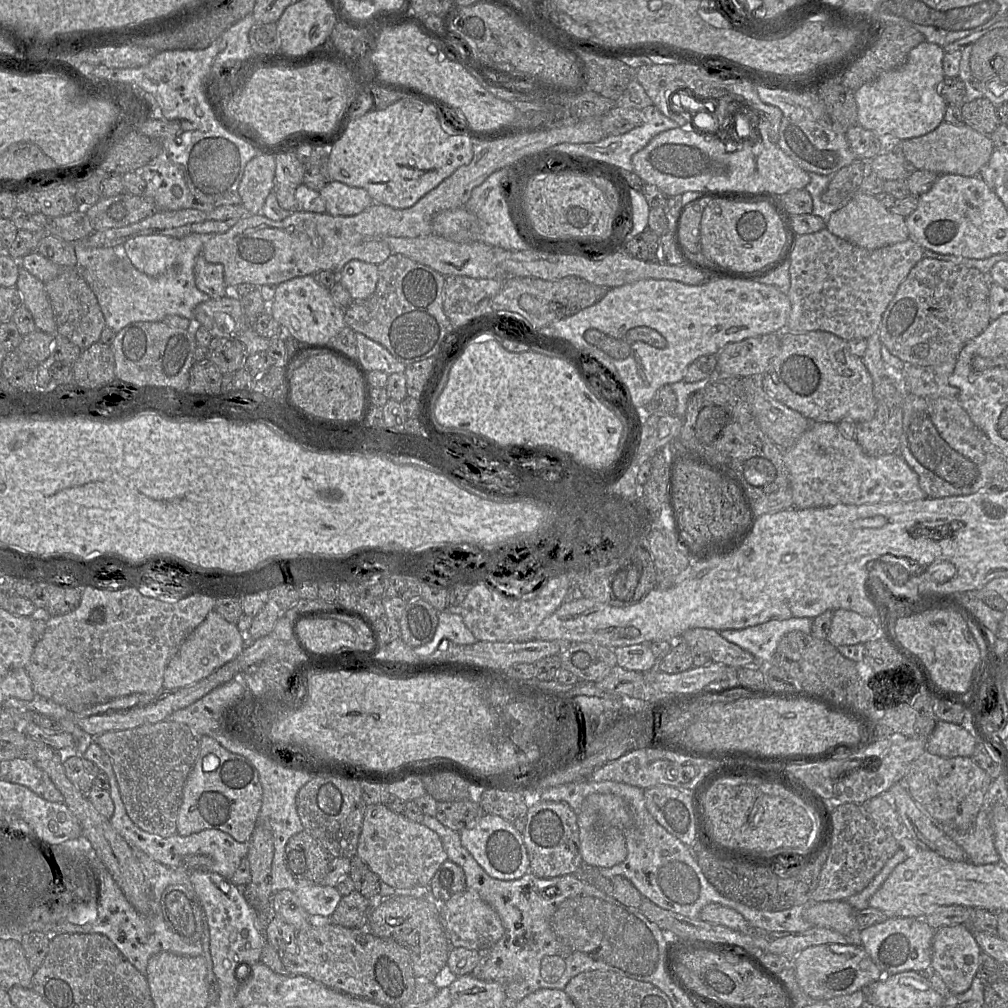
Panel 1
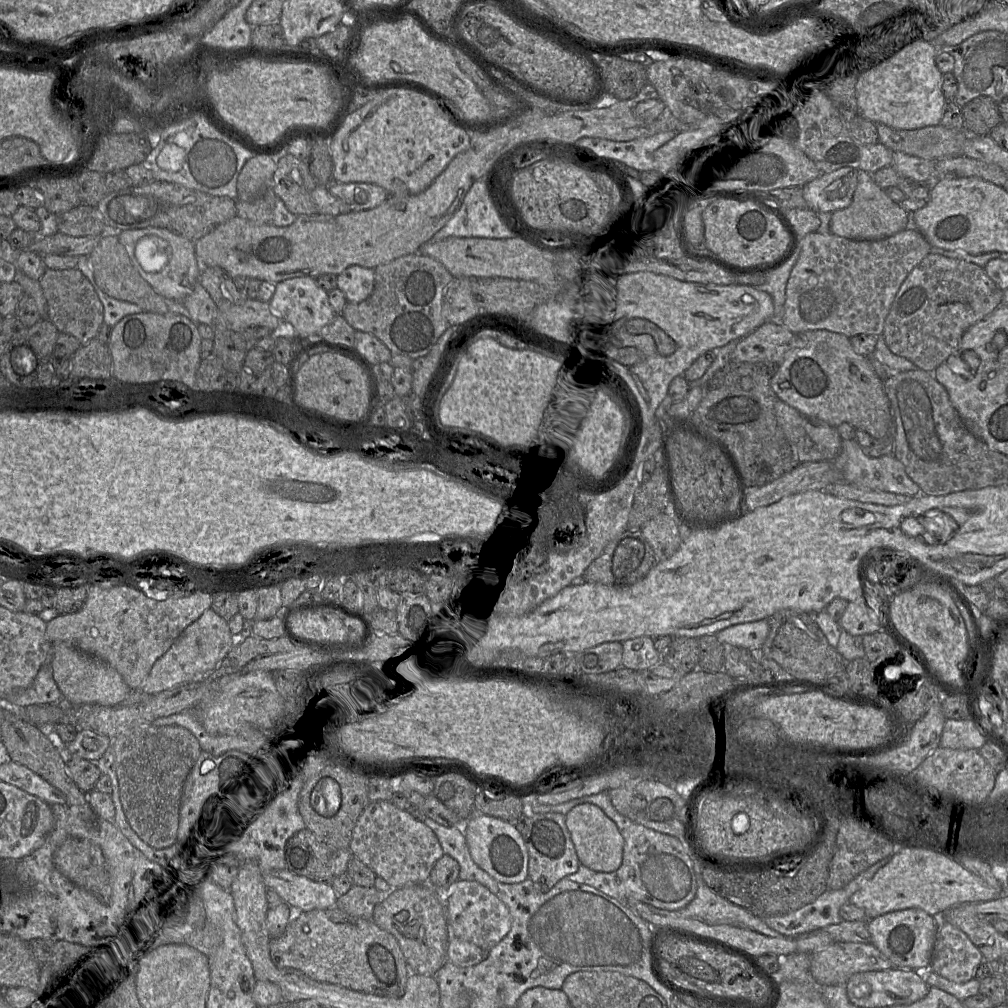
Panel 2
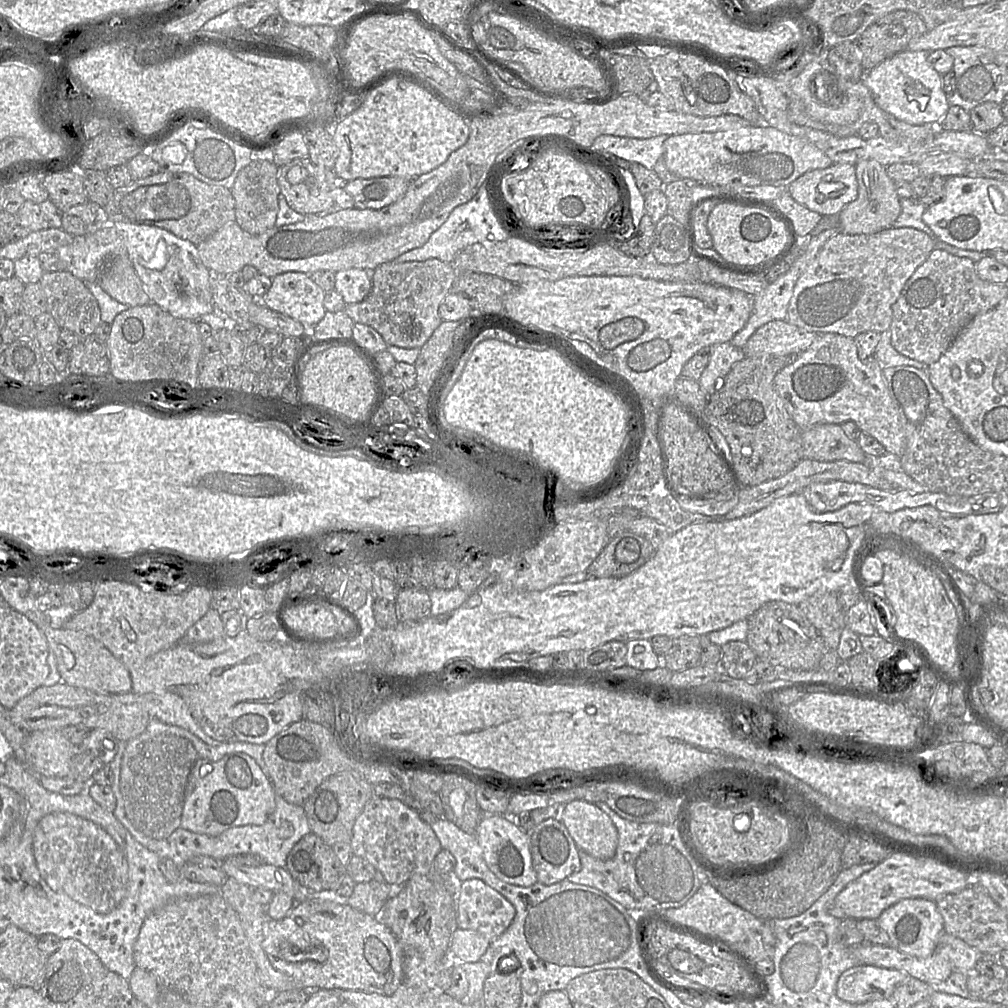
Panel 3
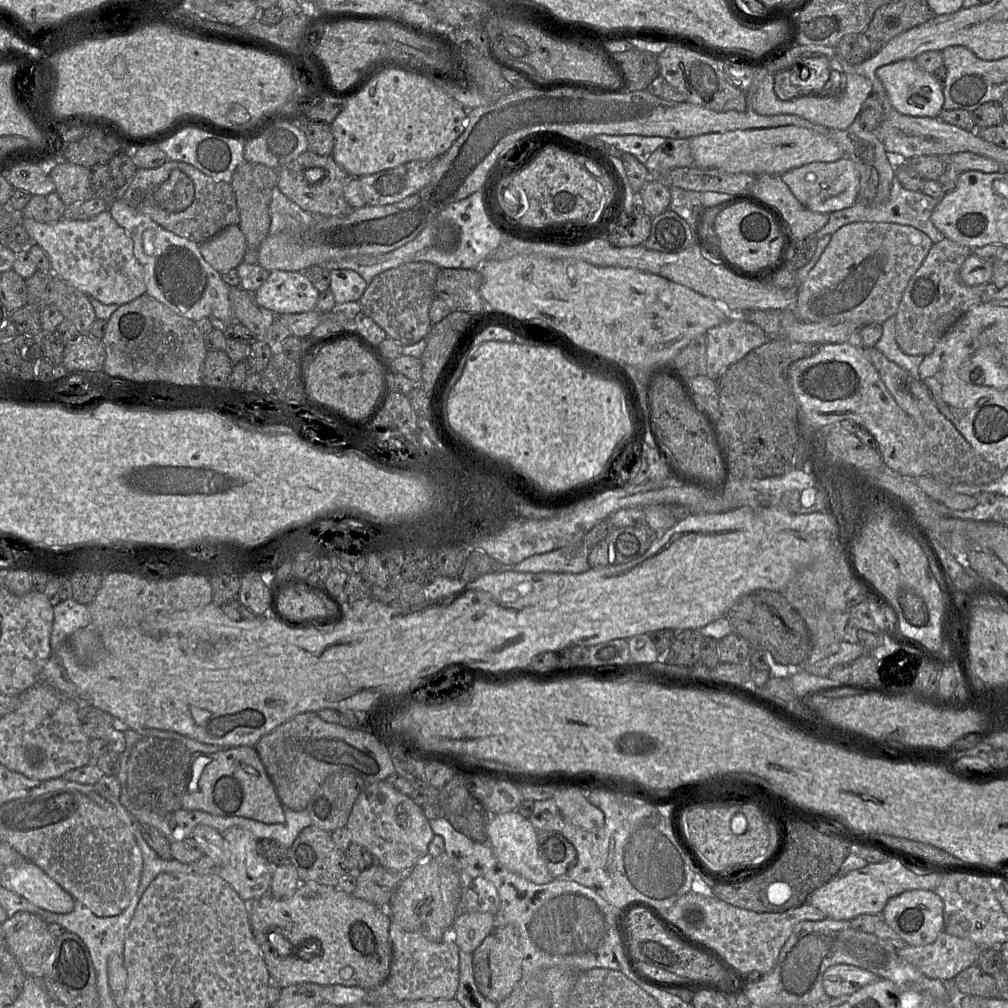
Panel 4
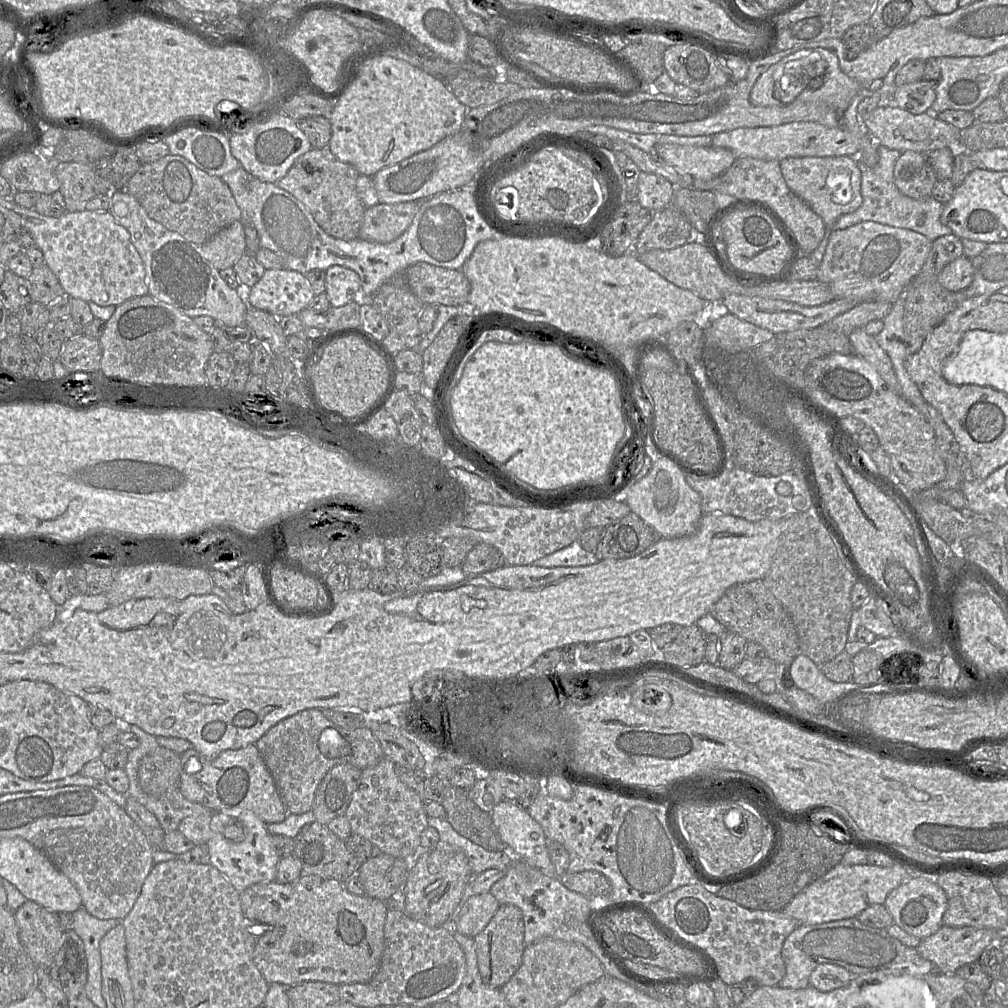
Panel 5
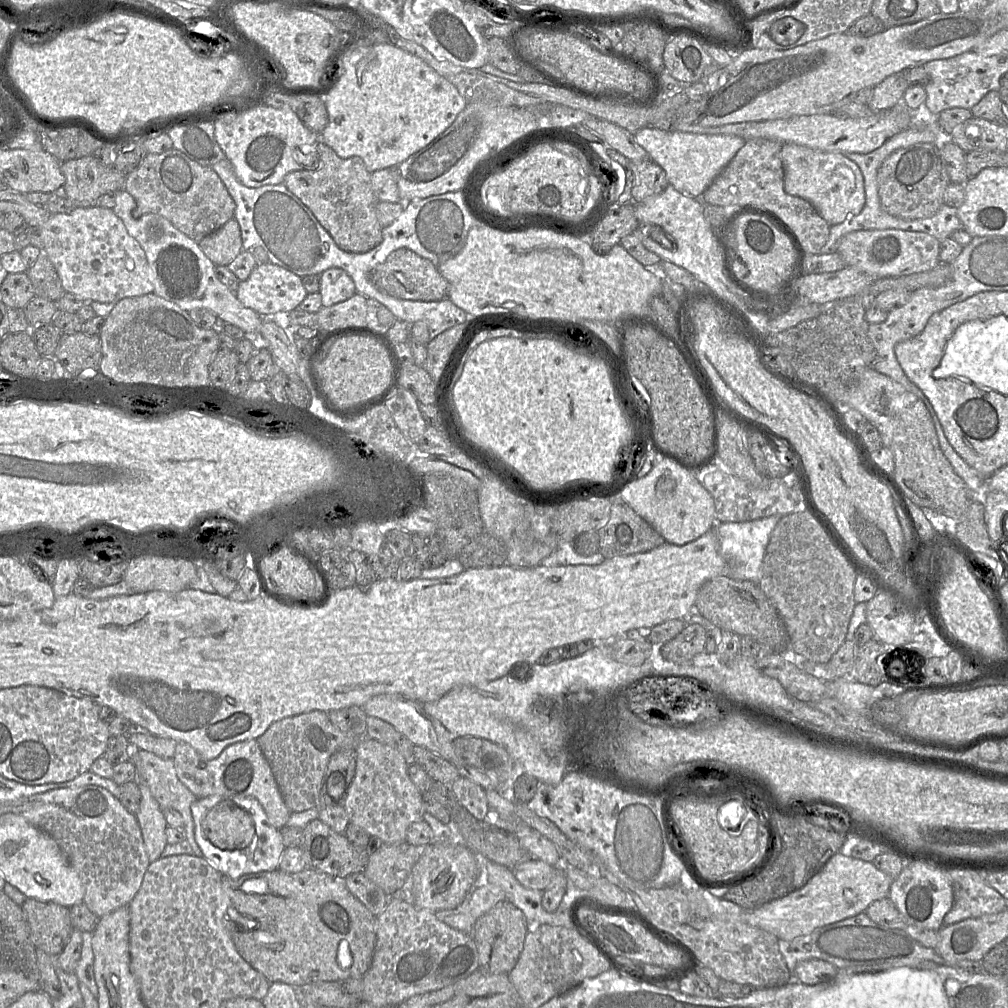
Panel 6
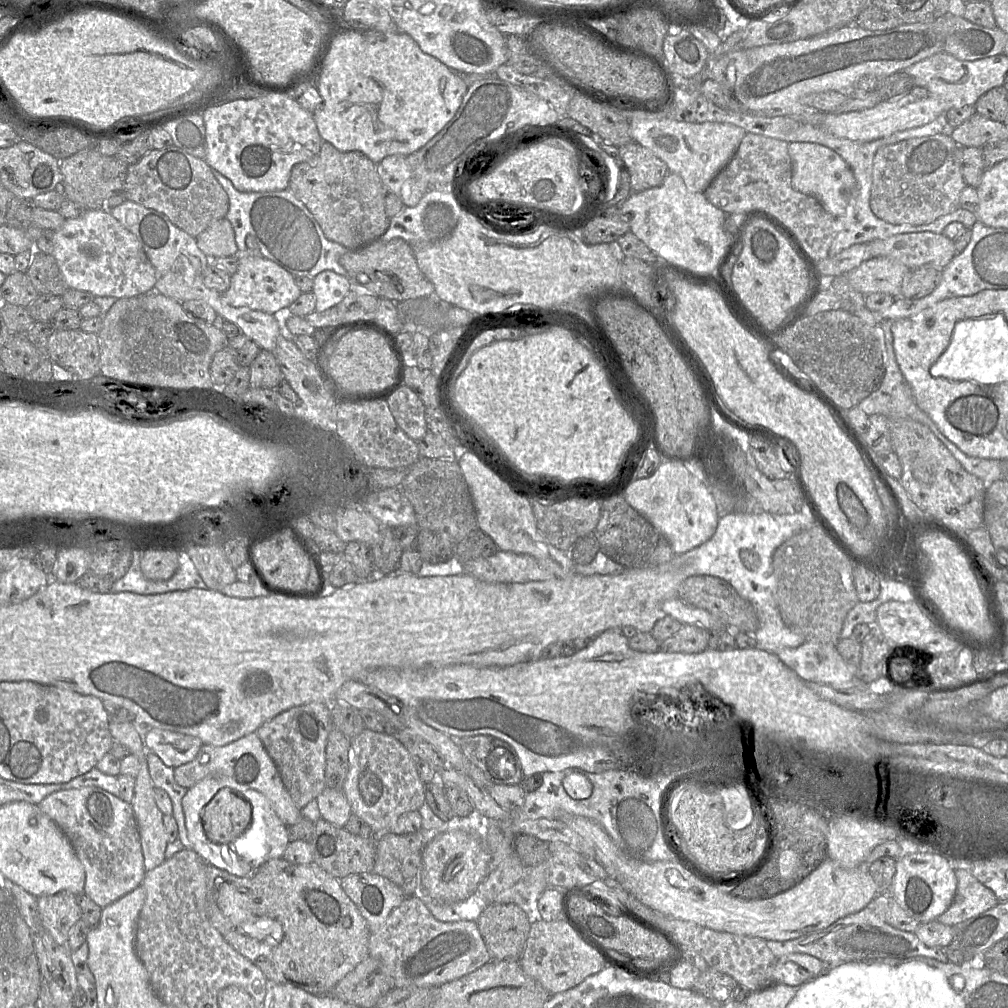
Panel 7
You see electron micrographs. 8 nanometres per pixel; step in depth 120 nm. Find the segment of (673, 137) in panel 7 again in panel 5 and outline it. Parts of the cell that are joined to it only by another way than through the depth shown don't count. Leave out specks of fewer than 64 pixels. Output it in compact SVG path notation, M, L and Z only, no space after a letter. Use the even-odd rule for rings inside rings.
M675 144L655 146L655 153L667 164L673 166L680 175L690 175L699 180L711 180L721 176L736 160L732 151L718 147L692 147Z

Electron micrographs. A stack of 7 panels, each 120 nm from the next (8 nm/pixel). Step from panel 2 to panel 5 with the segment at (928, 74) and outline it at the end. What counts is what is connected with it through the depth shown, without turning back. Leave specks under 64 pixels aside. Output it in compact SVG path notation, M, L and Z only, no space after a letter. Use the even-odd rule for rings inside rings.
M922 79L896 87L894 92L895 106L912 114L935 115L931 110L935 98L935 86Z

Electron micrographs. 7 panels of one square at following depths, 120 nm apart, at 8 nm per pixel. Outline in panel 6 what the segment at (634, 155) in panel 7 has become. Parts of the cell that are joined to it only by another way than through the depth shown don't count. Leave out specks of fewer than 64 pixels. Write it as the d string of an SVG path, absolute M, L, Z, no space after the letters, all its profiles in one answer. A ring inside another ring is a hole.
M630 160L630 167L633 172L633 202L659 194L669 184L664 169L653 160Z

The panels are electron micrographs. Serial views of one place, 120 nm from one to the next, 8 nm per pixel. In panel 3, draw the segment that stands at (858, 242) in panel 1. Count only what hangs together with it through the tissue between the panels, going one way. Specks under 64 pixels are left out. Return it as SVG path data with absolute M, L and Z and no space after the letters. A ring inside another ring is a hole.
M874 159L860 160L855 164L858 181L857 198L844 206L839 213L839 231L849 235L872 234L893 227L901 213L900 197L886 167Z

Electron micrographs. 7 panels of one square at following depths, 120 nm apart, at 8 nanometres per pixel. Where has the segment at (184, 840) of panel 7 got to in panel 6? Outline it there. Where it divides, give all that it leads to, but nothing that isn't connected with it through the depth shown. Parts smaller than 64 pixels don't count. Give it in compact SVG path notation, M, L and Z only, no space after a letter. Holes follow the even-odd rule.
M136 750L131 756L130 761L136 767L137 781L144 782L149 787L162 812L163 810L174 809L181 814L184 821L185 839L190 844L194 856L202 857L201 849L195 840L194 821L191 813L191 804L198 798L179 780L173 758L162 758L149 751Z

